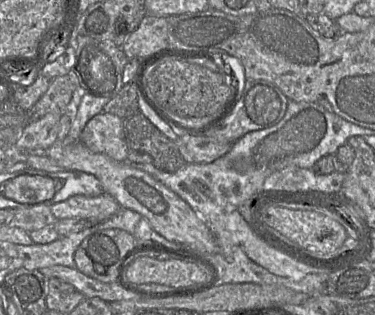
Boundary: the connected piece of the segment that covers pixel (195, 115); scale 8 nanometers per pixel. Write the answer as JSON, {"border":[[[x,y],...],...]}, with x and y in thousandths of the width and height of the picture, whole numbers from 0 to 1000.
{"border":[[[443,181],[397,210],[381,238],[397,324],[509,422],[560,406],[600,356],[624,305],[619,251],[499,187]]]}

